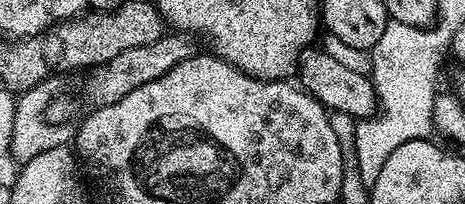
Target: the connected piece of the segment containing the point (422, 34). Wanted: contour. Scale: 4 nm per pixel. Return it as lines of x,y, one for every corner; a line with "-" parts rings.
391,20
385,26
385,34
381,34
375,47
370,49
369,75
375,85
379,107
374,116
356,123
353,143
355,164
359,167
357,175
364,186
377,182
385,158
389,158
397,146
405,146
410,140
425,140
432,135
435,126
433,102
437,95
435,71
443,60
439,47
442,44
444,47
445,40
431,31

